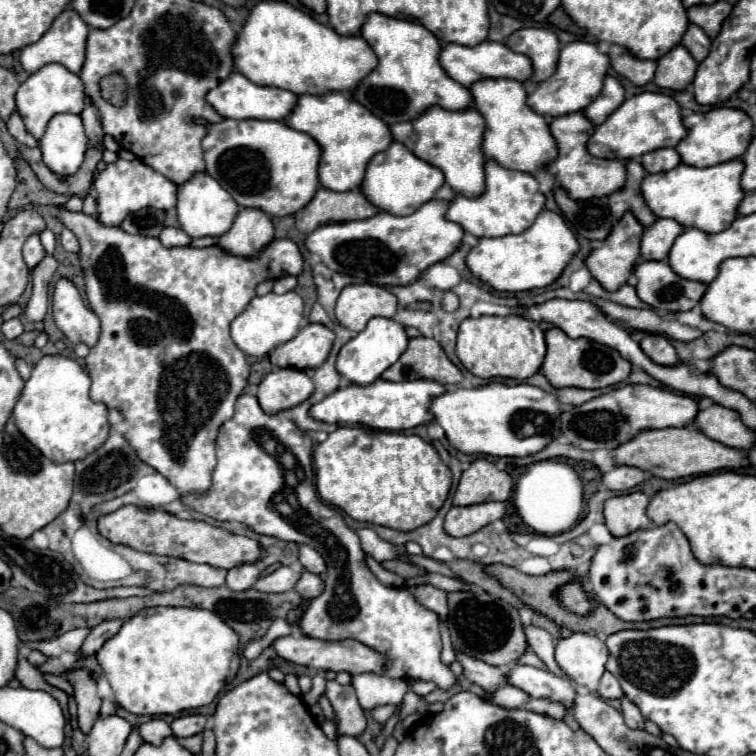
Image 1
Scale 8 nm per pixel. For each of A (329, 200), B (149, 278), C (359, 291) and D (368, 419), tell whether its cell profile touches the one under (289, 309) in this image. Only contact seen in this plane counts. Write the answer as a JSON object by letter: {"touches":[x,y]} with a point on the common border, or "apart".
{"A":"apart","B":{"touches":[230,329]},"C":"apart","D":"apart"}

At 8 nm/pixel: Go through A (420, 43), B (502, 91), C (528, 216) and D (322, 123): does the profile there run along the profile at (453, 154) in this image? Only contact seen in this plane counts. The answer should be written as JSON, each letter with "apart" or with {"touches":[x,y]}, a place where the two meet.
{"A":{"touches":[426,109]},"B":{"touches":[483,130]},"C":{"touches":[484,185]},"D":{"touches":[390,132]}}

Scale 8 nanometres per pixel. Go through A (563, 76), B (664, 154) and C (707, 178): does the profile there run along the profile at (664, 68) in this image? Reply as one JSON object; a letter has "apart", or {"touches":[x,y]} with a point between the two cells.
{"A":"apart","B":"apart","C":"apart"}

